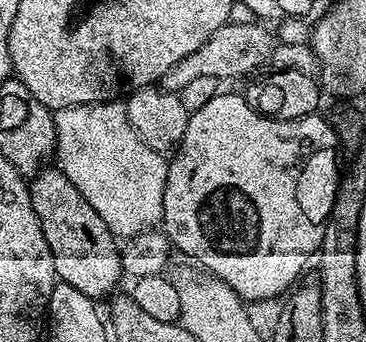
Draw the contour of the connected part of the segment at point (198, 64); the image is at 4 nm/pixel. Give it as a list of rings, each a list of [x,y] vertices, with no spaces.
[[[228,21],[221,29],[217,29],[217,33],[213,33],[213,37],[209,37],[209,41],[205,41],[205,45],[201,45],[201,49],[197,49],[197,53],[189,53],[189,57],[177,61],[177,65],[173,65],[169,73],[165,73],[165,77],[161,80],[162,90],[177,93],[197,77],[213,77],[226,81],[226,79],[239,79],[242,75],[257,70],[263,62],[266,64],[270,60],[271,52],[277,46],[276,36],[272,32],[271,36],[262,26],[266,27],[259,21],[249,24],[235,24]]]

